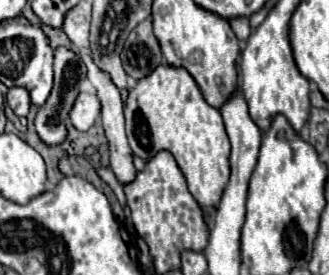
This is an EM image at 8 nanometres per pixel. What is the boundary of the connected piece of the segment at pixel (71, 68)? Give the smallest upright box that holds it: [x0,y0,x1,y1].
[34,47,86,145]

